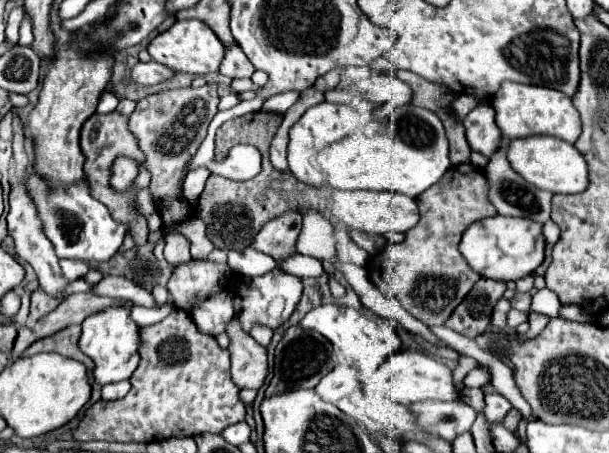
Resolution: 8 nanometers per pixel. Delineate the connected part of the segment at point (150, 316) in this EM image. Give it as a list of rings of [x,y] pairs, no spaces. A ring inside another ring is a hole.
[[[166,304],[166,306],[160,308],[160,310],[140,310],[140,306],[134,306],[132,312],[130,312],[130,318],[132,318],[140,328],[144,328],[144,326],[150,326],[150,324],[160,322],[160,320],[166,318],[170,312],[172,312],[172,306],[170,306],[170,304]]]

